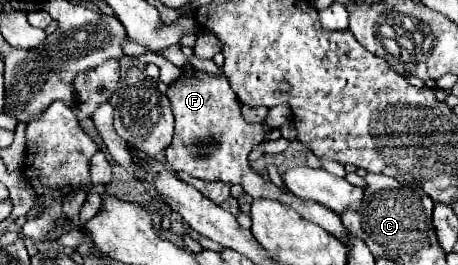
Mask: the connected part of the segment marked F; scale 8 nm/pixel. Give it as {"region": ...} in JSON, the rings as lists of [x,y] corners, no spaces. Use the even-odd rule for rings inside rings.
{"region":[[[186,70],[178,80],[174,80],[168,86],[166,92],[172,112],[174,112],[174,140],[166,148],[166,160],[174,172],[188,172],[194,178],[200,180],[220,180],[228,184],[240,184],[244,192],[252,198],[272,198],[278,200],[290,208],[294,208],[302,218],[322,226],[326,232],[334,234],[338,240],[342,240],[346,246],[348,232],[342,226],[340,216],[336,216],[332,210],[294,196],[292,192],[274,186],[272,182],[262,180],[262,176],[250,168],[248,154],[256,144],[260,144],[266,136],[262,124],[248,124],[240,114],[240,102],[236,94],[232,92],[228,80],[220,72],[220,76],[212,76],[208,72],[200,70]]]}

